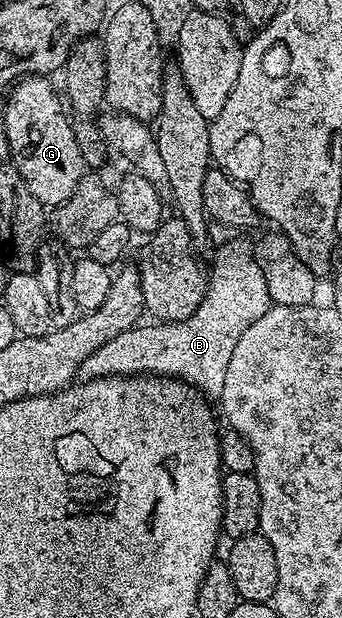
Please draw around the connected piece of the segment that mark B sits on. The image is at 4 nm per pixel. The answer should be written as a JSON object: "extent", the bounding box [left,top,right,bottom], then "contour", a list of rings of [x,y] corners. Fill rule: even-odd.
{"extent":[78,238,273,399],"contour":[[[231,238],[219,251],[214,251],[214,256],[206,275],[207,291],[189,320],[151,324],[155,326],[139,324],[121,332],[84,360],[78,377],[85,382],[114,374],[145,373],[179,378],[203,391],[208,399],[218,399],[221,388],[225,388],[225,368],[229,368],[237,340],[241,340],[249,324],[265,316],[273,303],[269,288],[265,288],[265,276],[255,259],[252,239]]]}

